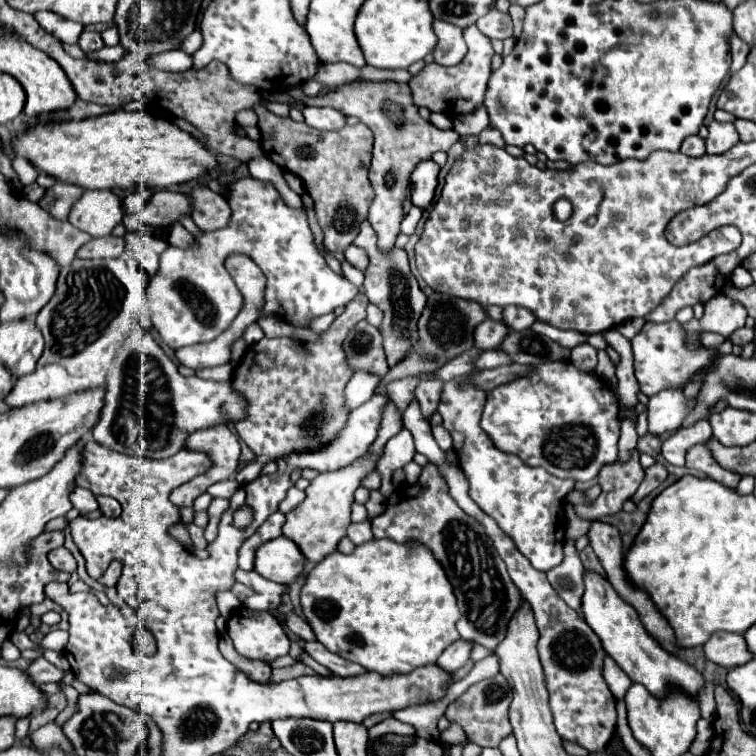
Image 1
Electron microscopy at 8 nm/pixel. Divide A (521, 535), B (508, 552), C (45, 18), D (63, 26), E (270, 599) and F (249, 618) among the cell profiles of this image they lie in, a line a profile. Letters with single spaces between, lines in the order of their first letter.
A
B
C D
E
F

